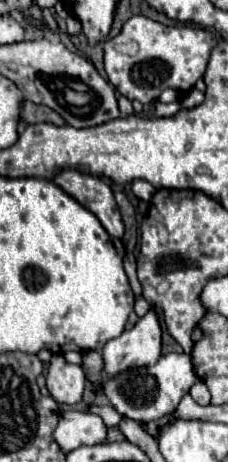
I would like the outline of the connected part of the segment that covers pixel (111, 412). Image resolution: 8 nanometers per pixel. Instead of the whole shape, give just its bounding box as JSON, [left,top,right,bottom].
[89,403,123,427]

